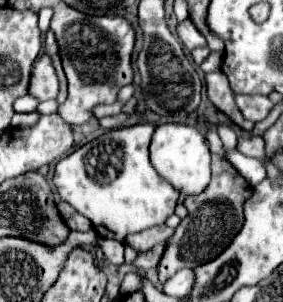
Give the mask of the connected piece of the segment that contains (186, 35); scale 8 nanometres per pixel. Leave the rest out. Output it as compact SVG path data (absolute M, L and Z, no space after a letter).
M190 20L178 24L178 36L180 36L180 40L188 52L192 52L194 48L206 46L206 38L202 38L202 34L196 30L196 26Z

